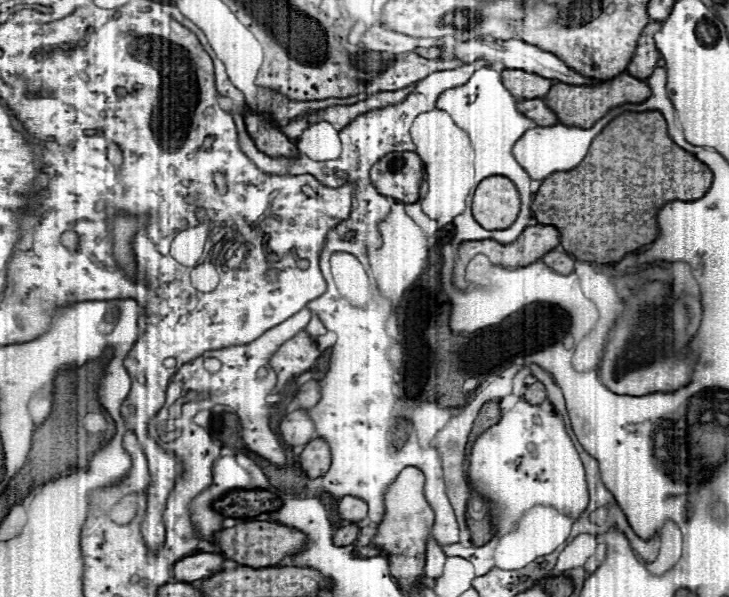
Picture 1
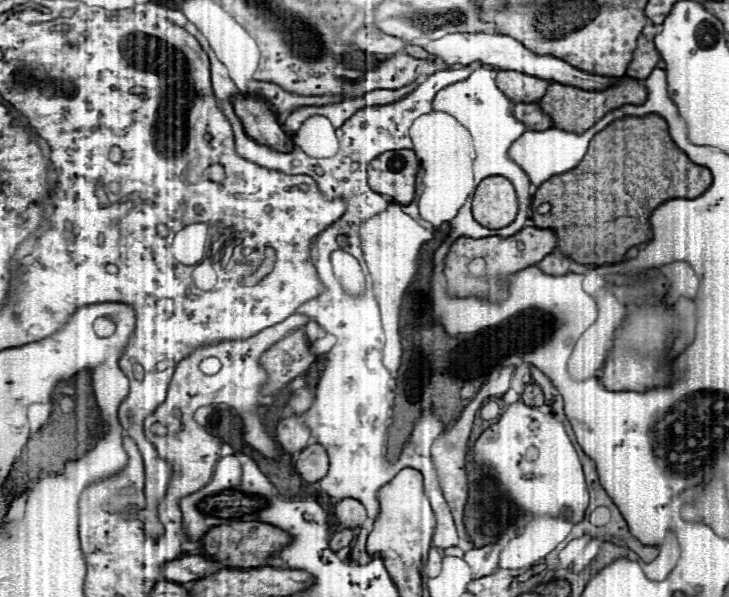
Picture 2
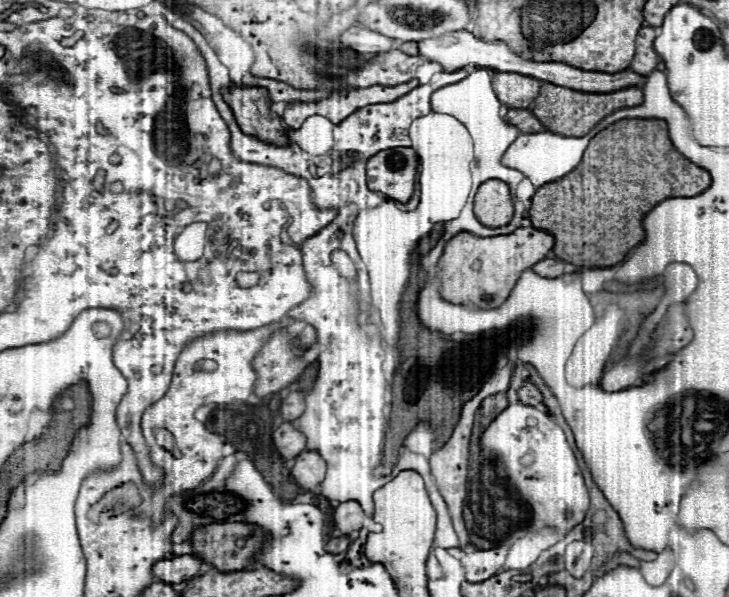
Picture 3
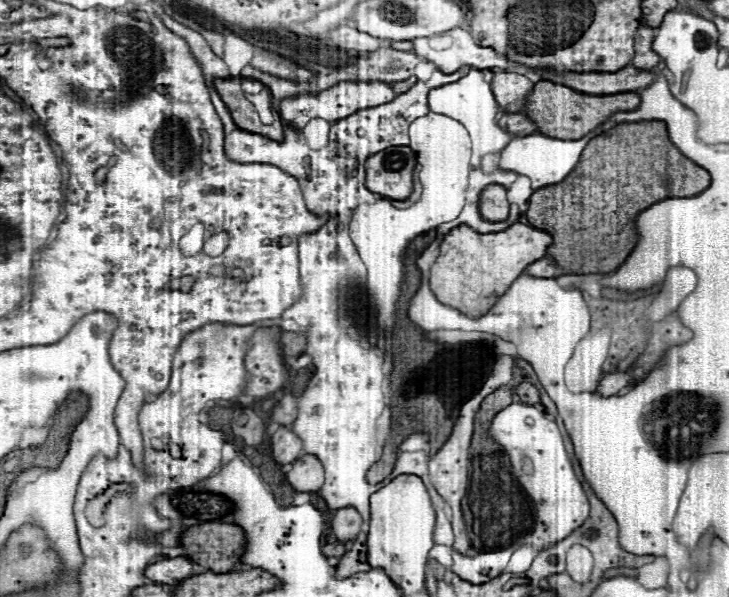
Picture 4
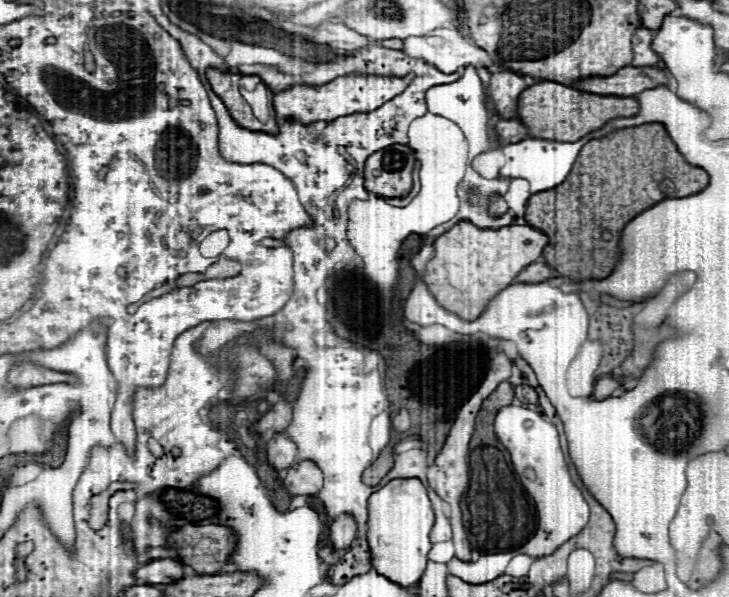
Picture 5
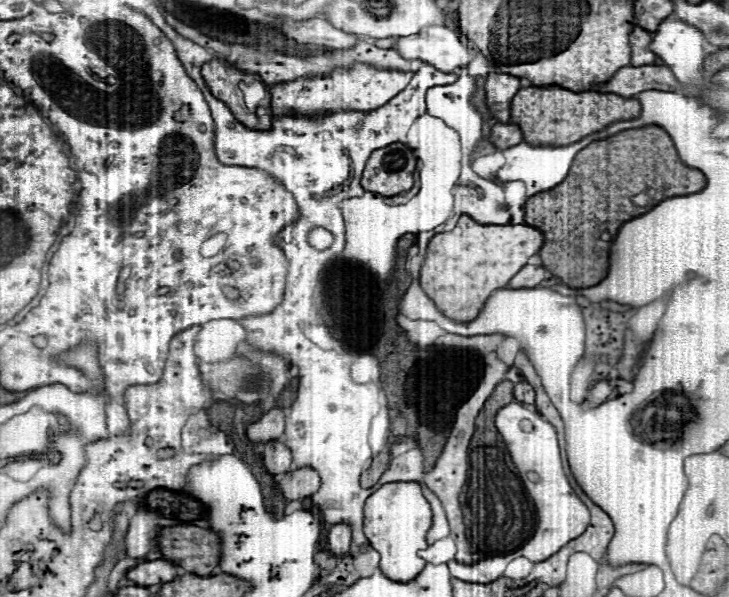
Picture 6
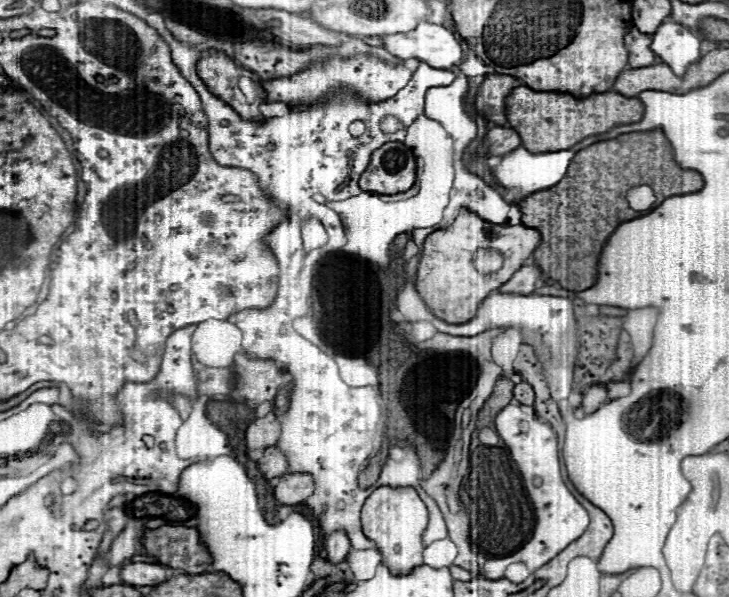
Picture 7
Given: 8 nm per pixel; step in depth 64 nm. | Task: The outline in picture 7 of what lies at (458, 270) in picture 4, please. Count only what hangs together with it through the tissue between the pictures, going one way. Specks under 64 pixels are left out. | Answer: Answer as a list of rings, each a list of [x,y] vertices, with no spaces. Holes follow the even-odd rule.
[[[460,210],[456,222],[450,228],[436,230],[426,238],[416,274],[416,290],[438,318],[452,324],[468,322],[476,316],[478,304],[482,304],[482,300],[492,290],[498,290],[502,284],[506,284],[514,276],[514,272],[524,266],[526,258],[534,254],[538,244],[540,232],[536,228],[528,228],[522,224],[518,226],[490,224],[468,210]],[[478,248],[500,252],[504,256],[502,268],[490,276],[476,276],[472,260]]]

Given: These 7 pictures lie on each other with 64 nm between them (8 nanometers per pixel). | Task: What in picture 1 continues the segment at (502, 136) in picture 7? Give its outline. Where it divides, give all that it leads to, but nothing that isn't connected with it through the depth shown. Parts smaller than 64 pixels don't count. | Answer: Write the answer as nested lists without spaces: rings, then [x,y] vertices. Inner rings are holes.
[[[534,98],[534,100],[522,100],[518,104],[518,110],[524,116],[528,116],[530,120],[534,120],[538,126],[552,126],[552,124],[558,122],[558,116],[546,106],[544,100],[538,100],[538,98]]]

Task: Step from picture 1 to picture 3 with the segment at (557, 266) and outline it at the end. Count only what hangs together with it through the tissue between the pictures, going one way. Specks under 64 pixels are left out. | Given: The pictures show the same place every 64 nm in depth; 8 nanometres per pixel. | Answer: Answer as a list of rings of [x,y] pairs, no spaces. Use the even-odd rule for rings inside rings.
[[[544,258],[540,260],[538,264],[532,266],[532,270],[540,276],[548,276],[548,278],[556,278],[556,276],[562,276],[564,274],[564,268],[566,268],[566,262],[558,260],[558,258]]]

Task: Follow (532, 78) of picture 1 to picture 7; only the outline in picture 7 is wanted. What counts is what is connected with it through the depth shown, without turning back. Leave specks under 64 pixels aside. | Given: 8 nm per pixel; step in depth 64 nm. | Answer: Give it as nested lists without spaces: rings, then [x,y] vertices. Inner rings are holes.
[[[488,74],[480,86],[476,102],[484,106],[486,116],[496,124],[506,124],[506,98],[516,88],[514,76]]]

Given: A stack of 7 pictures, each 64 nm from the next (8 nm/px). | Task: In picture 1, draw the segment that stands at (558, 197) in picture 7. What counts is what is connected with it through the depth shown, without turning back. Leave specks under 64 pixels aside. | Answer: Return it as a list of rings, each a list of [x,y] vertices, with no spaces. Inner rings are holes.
[[[656,110],[624,112],[616,116],[590,144],[582,164],[568,172],[554,172],[542,180],[532,202],[534,218],[560,230],[560,246],[582,262],[620,262],[624,254],[638,250],[658,238],[656,214],[672,200],[696,200],[712,184],[712,172],[694,154],[674,144],[666,132],[666,120]]]

